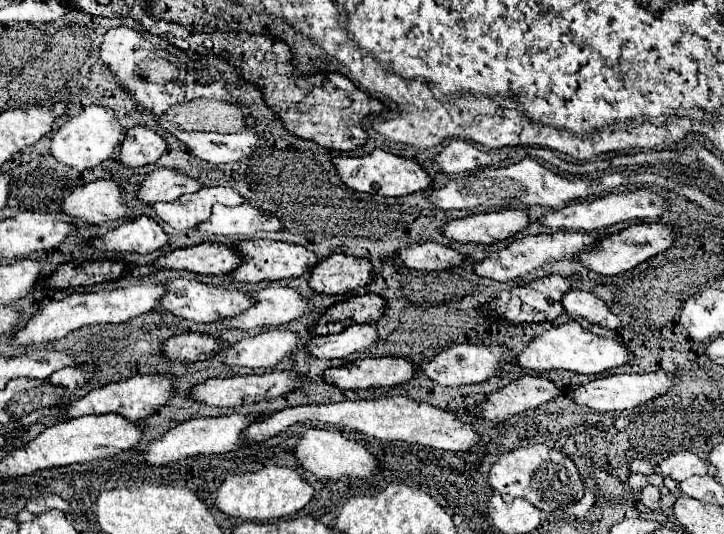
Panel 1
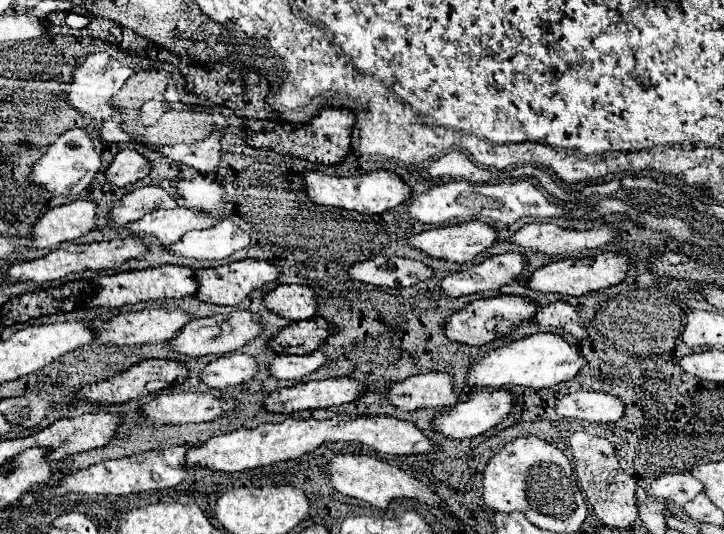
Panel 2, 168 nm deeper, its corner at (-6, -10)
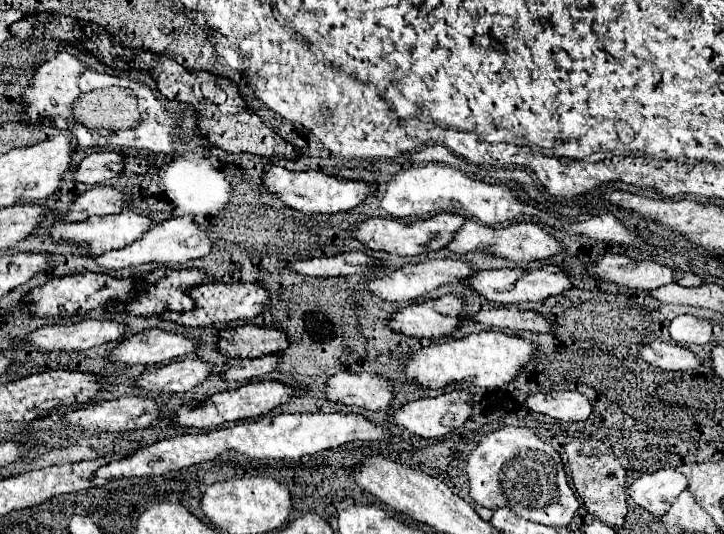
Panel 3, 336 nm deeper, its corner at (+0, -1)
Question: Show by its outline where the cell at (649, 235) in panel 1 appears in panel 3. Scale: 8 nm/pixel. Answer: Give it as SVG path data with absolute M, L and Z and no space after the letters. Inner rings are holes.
M545 263L543 267L525 267L525 269L493 269L493 271L479 271L473 277L469 277L469 281L463 281L471 287L475 287L487 301L493 303L503 303L503 305L511 305L511 303L523 303L523 301L543 301L551 295L561 295L565 293L569 287L573 287L571 277L557 265L549 265Z

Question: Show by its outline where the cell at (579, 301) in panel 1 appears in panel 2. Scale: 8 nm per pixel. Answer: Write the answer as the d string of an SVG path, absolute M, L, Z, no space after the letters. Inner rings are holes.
M555 302L555 304L549 304L549 306L541 308L531 318L531 322L537 324L537 326L543 326L543 328L565 330L567 334L575 336L577 340L583 340L583 336L587 336L585 328L583 328L583 322L577 316L577 310L567 302Z

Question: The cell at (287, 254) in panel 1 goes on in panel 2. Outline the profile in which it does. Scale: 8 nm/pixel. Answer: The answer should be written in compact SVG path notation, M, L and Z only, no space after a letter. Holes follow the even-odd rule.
M239 260L239 262L219 266L219 268L195 270L193 276L199 284L195 298L199 298L201 302L217 304L217 306L237 306L239 302L243 302L247 298L247 294L251 290L263 288L267 282L275 282L275 278L279 276L279 268L265 260Z

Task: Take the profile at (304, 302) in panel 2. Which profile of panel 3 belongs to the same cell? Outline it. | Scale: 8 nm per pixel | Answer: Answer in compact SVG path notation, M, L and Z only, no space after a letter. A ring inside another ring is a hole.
M203 283L199 287L191 289L191 297L195 299L195 309L187 313L175 313L175 311L165 311L163 317L171 319L179 325L185 327L203 327L203 325L213 325L213 323L227 323L233 319L253 319L265 305L269 305L269 293L265 293L263 285L253 285L253 283Z

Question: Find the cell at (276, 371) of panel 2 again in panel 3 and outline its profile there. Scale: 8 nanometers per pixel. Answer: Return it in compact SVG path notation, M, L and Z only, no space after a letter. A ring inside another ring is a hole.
M271 353L271 355L259 357L259 359L241 359L239 365L227 369L223 373L223 377L229 379L229 381L245 381L245 379L261 377L261 375L267 375L267 373L275 371L279 361L281 361L279 353Z

